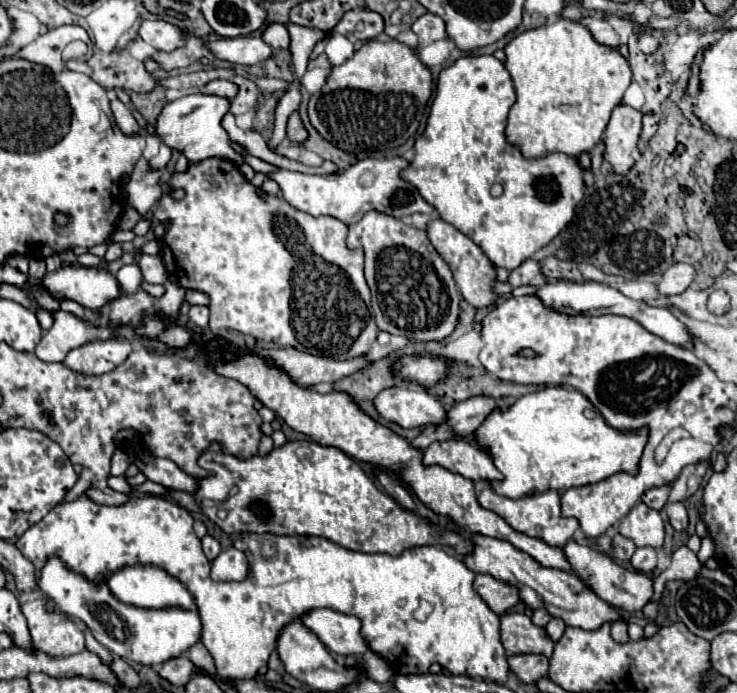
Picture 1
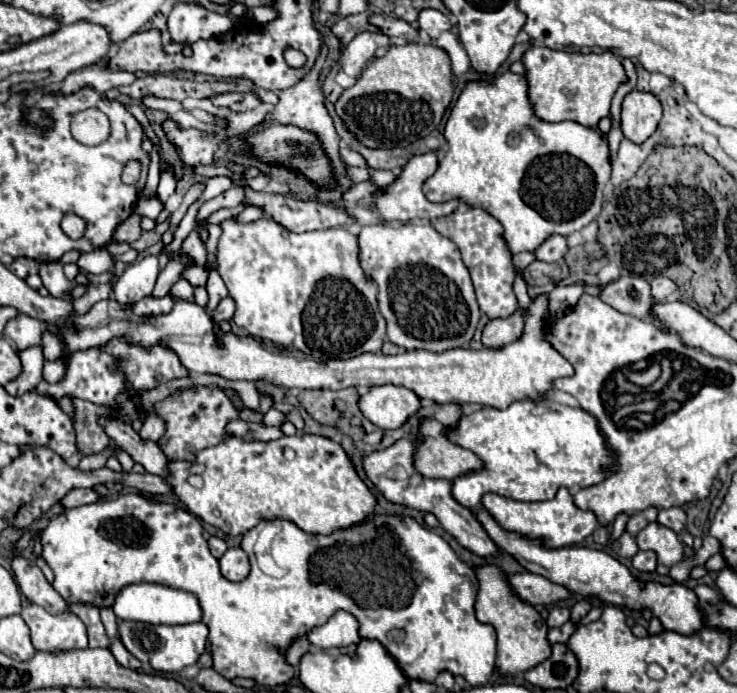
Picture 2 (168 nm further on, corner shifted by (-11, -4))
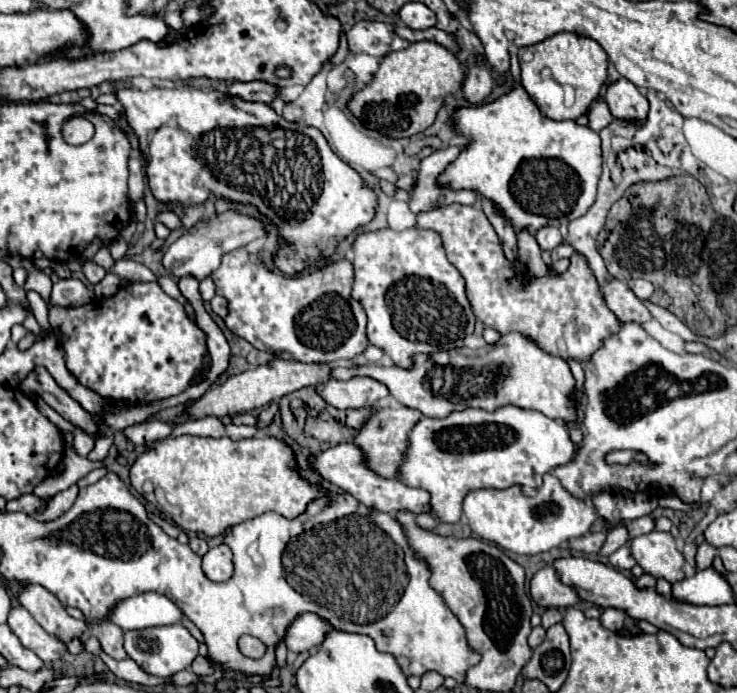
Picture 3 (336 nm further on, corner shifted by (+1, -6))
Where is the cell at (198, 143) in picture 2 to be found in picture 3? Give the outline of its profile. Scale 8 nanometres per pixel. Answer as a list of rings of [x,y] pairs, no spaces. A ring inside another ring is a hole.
[[[124,87],[124,89],[116,89],[114,95],[116,95],[118,103],[124,107],[124,119],[128,123],[128,127],[134,131],[134,135],[138,135],[142,139],[140,151],[146,159],[144,173],[146,173],[148,187],[150,187],[152,195],[156,197],[156,201],[160,201],[160,203],[180,203],[180,205],[206,205],[210,199],[226,199],[230,203],[242,203],[242,205],[256,207],[260,211],[260,215],[264,215],[280,235],[280,245],[278,245],[278,251],[274,255],[274,267],[280,269],[284,275],[296,275],[296,273],[304,271],[306,267],[318,265],[320,259],[328,259],[330,255],[334,255],[334,251],[336,251],[336,247],[342,239],[346,239],[354,229],[358,229],[358,227],[362,227],[362,225],[366,225],[374,219],[378,199],[376,199],[374,189],[364,183],[364,179],[358,175],[358,171],[354,171],[350,165],[346,165],[330,149],[330,145],[326,147],[326,139],[318,129],[302,125],[302,123],[290,123],[284,117],[280,117],[266,103],[244,101],[236,95],[228,95],[228,93],[222,93],[222,91],[204,91],[204,89],[194,89],[194,87],[174,87],[174,89],[152,87],[148,91],[142,91],[142,89],[136,89],[136,87]]]

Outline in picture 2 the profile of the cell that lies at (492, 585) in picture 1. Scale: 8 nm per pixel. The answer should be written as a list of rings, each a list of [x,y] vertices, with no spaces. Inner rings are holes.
[[[512,573],[506,577],[506,581],[508,581],[510,589],[514,591],[514,595],[518,595],[522,601],[526,601],[530,605],[550,605],[550,603],[570,597],[568,589],[548,581],[542,575]]]

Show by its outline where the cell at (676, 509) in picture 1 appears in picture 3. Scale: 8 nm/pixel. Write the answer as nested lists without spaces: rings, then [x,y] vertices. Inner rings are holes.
[[[646,515],[646,517],[638,517],[638,519],[630,521],[630,523],[626,525],[626,529],[628,529],[628,539],[634,539],[634,537],[638,537],[638,535],[650,533],[650,531],[654,529],[654,521],[652,521],[650,515]]]

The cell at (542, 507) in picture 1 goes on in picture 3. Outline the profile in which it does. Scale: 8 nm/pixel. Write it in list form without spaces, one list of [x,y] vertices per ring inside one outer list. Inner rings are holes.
[[[546,473],[546,479],[542,481],[542,487],[536,489],[534,497],[524,495],[518,485],[508,489],[470,491],[464,497],[462,511],[476,535],[520,555],[536,555],[560,547],[564,541],[584,535],[598,517],[592,505],[570,495],[552,473]]]

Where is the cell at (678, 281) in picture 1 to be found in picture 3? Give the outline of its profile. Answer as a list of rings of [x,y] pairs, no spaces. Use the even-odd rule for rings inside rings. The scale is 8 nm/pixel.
[[[630,279],[630,281],[626,281],[626,285],[628,285],[628,289],[630,289],[638,299],[642,299],[642,301],[646,301],[646,299],[652,295],[652,291],[654,291],[652,283],[648,283],[648,281],[644,281],[644,279]]]

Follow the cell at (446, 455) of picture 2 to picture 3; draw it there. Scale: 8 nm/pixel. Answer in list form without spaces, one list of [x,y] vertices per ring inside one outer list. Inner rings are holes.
[[[410,407],[398,409],[374,409],[366,419],[362,429],[354,437],[354,445],[362,449],[366,465],[380,477],[396,477],[400,459],[404,455],[404,447],[408,445],[408,431],[416,425],[416,419],[422,419],[422,413]]]

